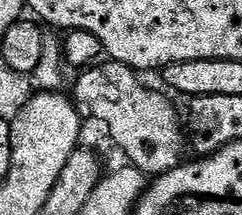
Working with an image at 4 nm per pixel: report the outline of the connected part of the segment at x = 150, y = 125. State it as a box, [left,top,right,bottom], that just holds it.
[71,60,187,178]

